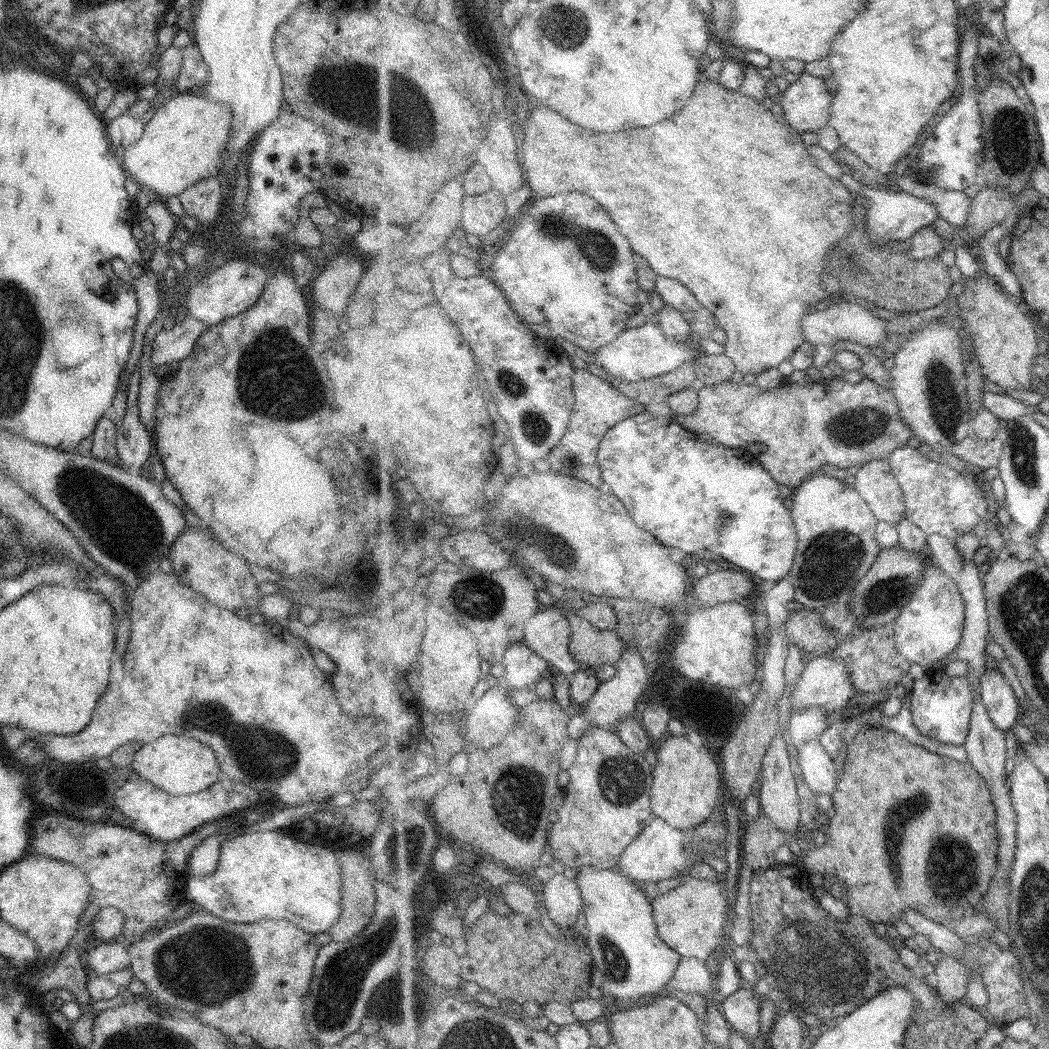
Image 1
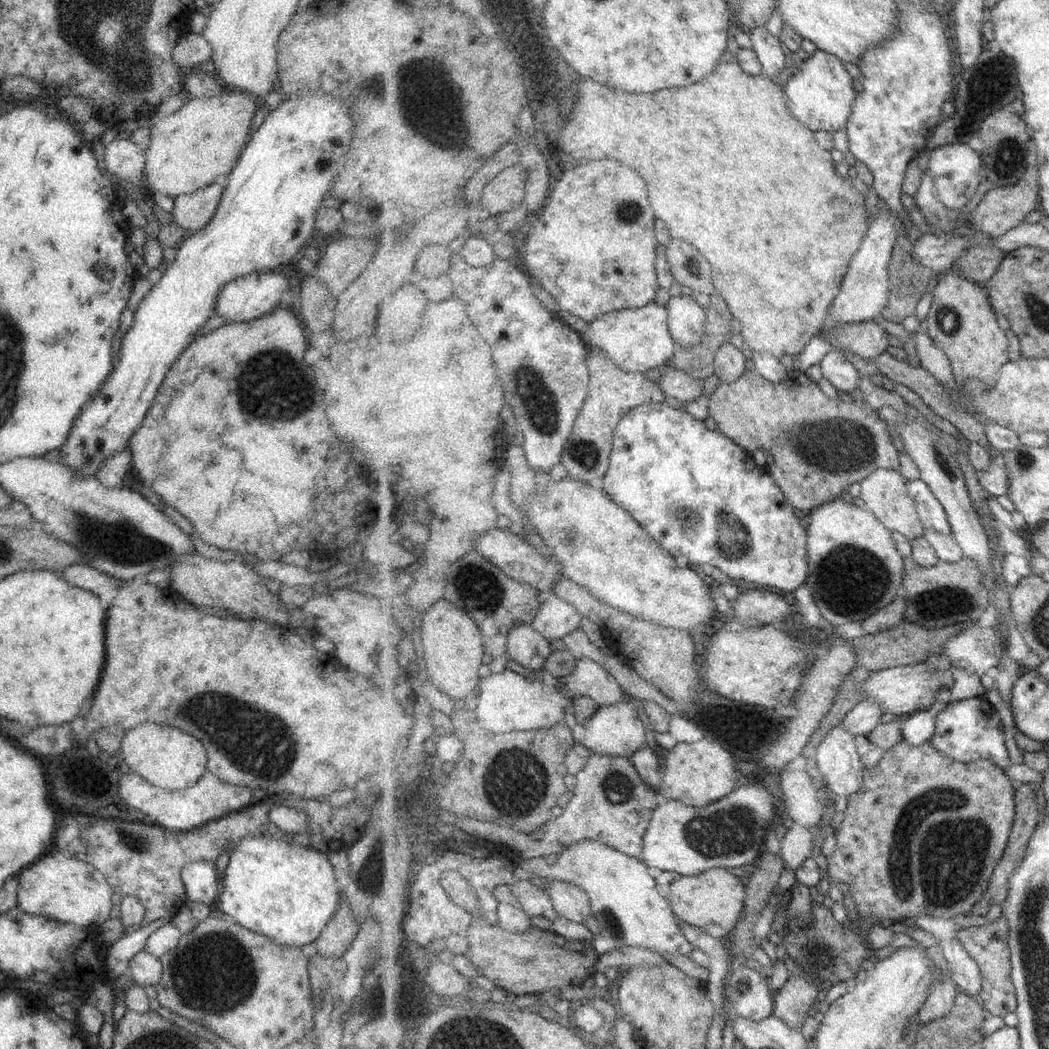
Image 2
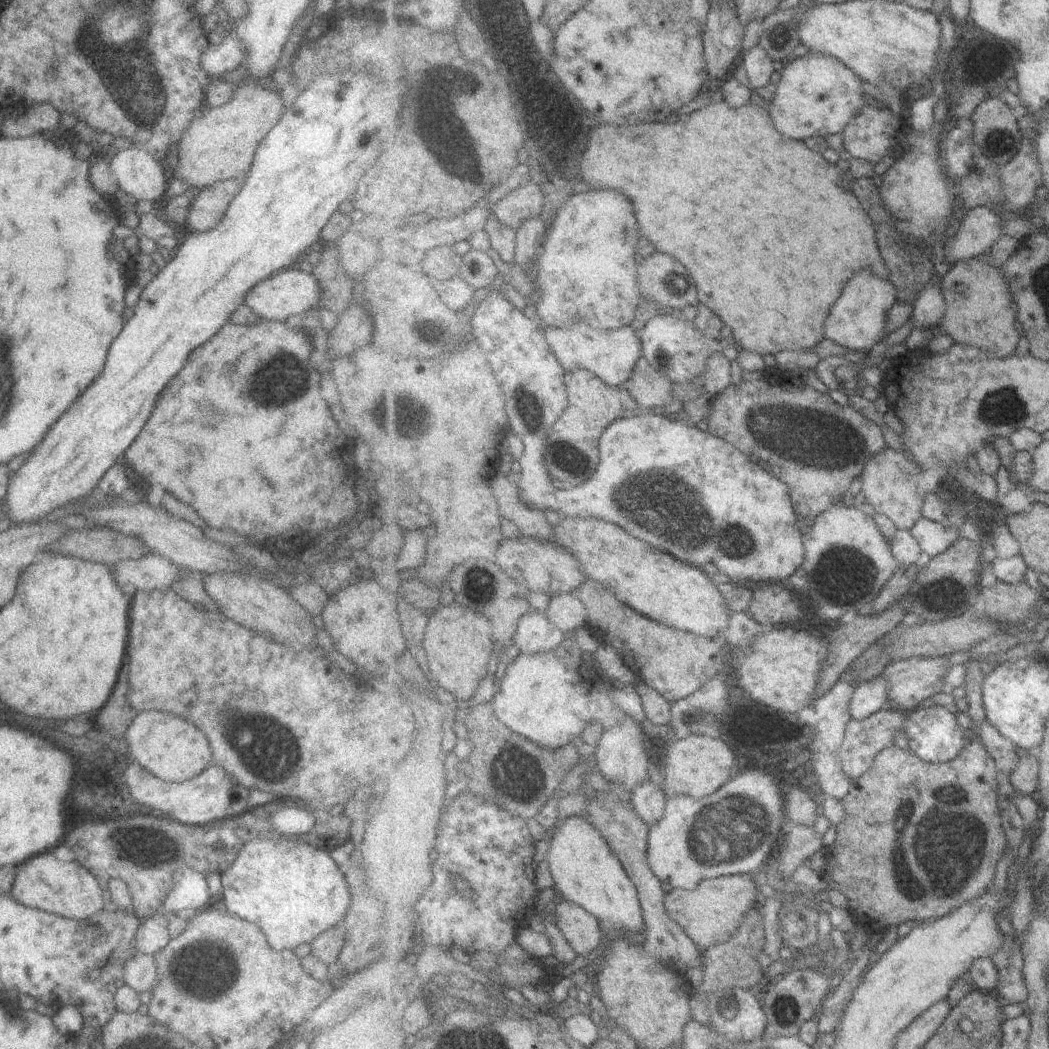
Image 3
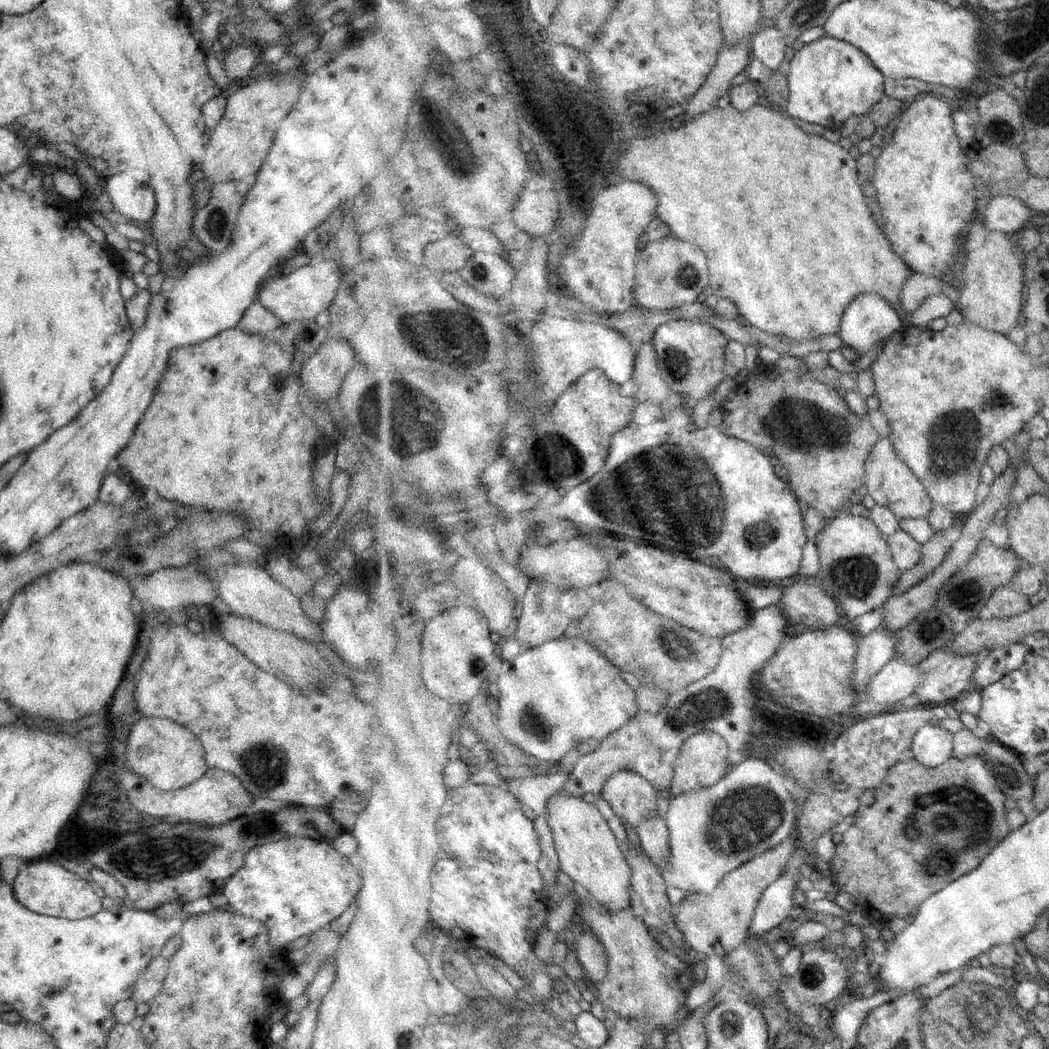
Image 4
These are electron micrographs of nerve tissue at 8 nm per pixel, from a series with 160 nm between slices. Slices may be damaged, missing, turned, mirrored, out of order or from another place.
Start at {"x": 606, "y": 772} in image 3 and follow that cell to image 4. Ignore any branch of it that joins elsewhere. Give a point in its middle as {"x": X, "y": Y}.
{"x": 631, "y": 797}

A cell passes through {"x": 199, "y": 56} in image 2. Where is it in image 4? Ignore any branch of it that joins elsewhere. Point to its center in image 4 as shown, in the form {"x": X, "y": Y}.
{"x": 238, "y": 63}

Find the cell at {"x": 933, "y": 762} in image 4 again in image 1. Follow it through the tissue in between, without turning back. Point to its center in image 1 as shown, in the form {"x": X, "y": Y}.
{"x": 939, "y": 707}

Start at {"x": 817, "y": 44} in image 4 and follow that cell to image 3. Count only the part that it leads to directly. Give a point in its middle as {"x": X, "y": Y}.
{"x": 817, "y": 95}

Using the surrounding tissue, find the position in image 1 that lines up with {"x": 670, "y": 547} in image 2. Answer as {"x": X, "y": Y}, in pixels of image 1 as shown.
{"x": 664, "y": 537}

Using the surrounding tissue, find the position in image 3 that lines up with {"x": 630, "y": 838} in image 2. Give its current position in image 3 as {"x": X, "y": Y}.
{"x": 621, "y": 845}

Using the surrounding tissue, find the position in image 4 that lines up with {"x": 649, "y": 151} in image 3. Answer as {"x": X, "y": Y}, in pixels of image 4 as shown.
{"x": 661, "y": 146}

